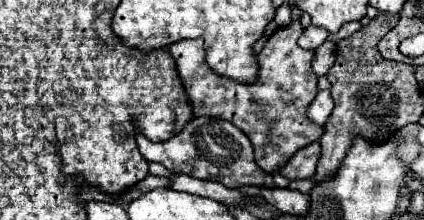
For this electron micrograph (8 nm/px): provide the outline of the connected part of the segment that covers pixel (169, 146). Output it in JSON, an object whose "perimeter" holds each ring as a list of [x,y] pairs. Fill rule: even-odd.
{"perimeter":[[[196,116],[186,122],[184,130],[180,130],[166,142],[150,142],[138,130],[138,124],[136,122],[132,122],[132,124],[136,128],[136,140],[138,140],[140,154],[148,162],[164,164],[170,172],[188,174],[188,176],[200,178],[200,180],[216,180],[228,188],[238,188],[242,184],[274,186],[272,176],[258,168],[254,154],[252,154],[250,140],[246,138],[246,134],[242,130],[232,126],[232,122],[226,122],[226,120],[214,118],[214,116]]]}

